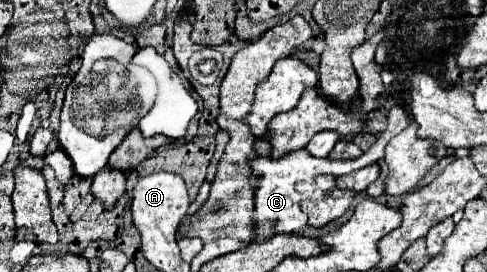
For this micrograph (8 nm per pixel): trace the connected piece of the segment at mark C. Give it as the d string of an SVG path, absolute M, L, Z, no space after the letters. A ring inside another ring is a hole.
M393 107L387 113L387 117L389 117L387 129L377 137L377 141L371 145L371 149L365 151L357 159L345 159L345 161L343 159L329 159L329 157L319 159L319 157L309 155L307 149L299 149L299 151L287 153L287 155L283 155L279 159L271 159L271 157L257 157L257 159L253 159L251 167L253 167L255 175L259 177L259 183L255 187L255 223L259 227L257 241L263 241L263 237L271 237L275 233L297 233L301 227L307 225L307 215L301 211L299 195L295 191L295 183L297 181L305 181L309 177L323 175L323 173L341 177L341 175L347 175L347 173L357 171L357 169L363 169L363 167L367 167L371 163L377 163L379 159L383 159L383 151L385 151L387 143L391 141L391 137L395 137L397 133L401 133L409 125L409 115L401 107ZM271 223L277 223L277 225L271 227Z

